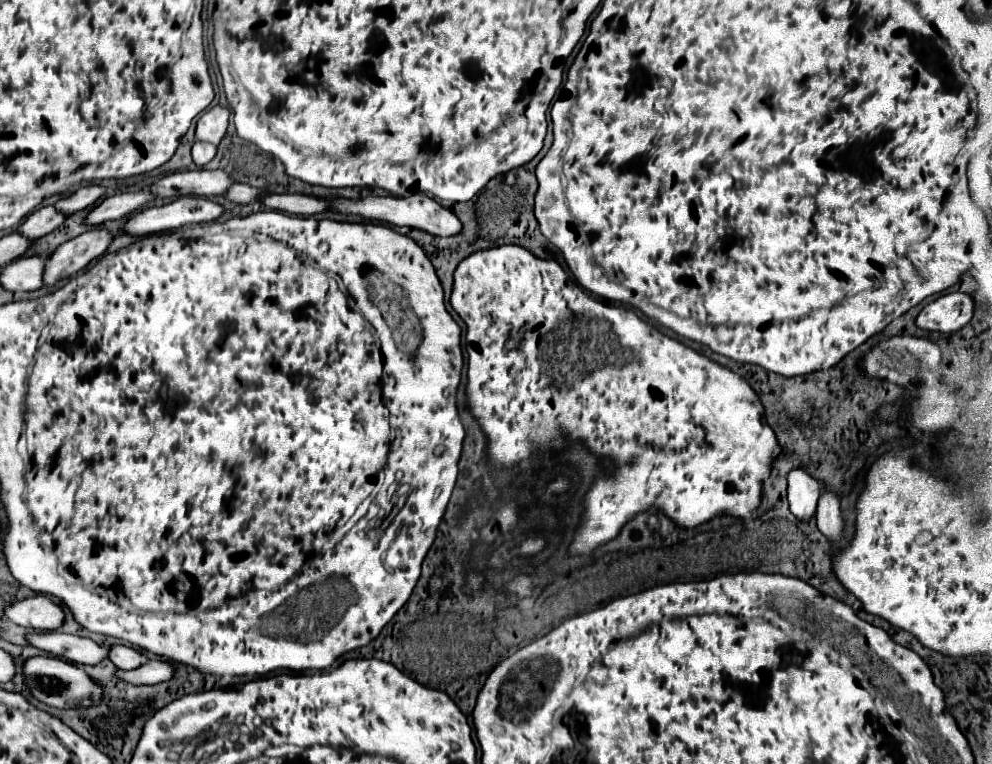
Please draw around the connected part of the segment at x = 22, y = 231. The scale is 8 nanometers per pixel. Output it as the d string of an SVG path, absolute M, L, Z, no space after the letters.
M40 207L34 213L30 213L24 223L20 223L16 233L22 237L28 237L28 239L40 239L42 235L56 229L64 219L66 217L58 215L58 211L54 211L54 207Z

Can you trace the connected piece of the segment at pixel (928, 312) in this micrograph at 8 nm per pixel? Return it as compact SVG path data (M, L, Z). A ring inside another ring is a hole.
M948 293L940 295L936 301L928 303L918 319L916 325L928 331L942 331L952 333L962 329L974 315L974 299L968 293Z

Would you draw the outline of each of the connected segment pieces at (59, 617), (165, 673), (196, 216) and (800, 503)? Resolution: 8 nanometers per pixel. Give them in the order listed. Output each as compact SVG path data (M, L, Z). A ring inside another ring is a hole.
M34 595L14 601L4 609L4 615L12 623L34 631L54 631L64 623L62 607L46 595Z
M148 661L132 671L116 671L116 677L132 683L132 685L154 685L160 681L168 681L174 675L174 667L164 661Z
M180 197L176 201L146 207L126 219L122 231L128 235L150 235L172 231L190 223L210 223L222 215L222 207L206 197Z
M802 467L788 473L788 503L792 515L802 523L808 523L816 515L816 503L820 497L820 483L810 477Z

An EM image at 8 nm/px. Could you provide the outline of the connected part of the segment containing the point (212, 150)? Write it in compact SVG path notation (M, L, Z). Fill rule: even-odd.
M196 141L194 147L192 147L192 159L198 167L204 167L206 163L210 163L216 155L216 145L212 143L202 143L202 141Z

